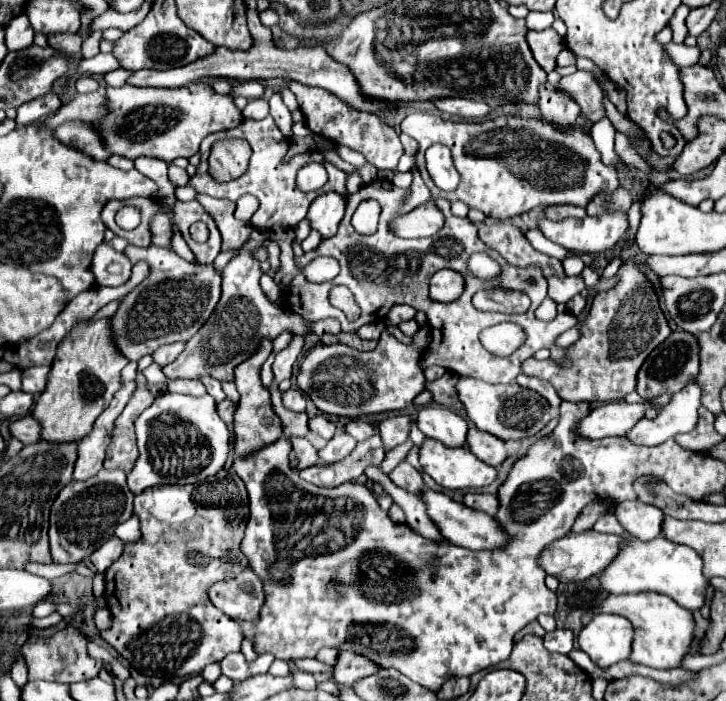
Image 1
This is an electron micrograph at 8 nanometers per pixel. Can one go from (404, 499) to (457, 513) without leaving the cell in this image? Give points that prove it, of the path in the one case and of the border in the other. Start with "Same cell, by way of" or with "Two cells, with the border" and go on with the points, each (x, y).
Two cells, with the border (419, 495), (419, 498), (426, 504), (429, 518), (439, 528), (442, 539)

